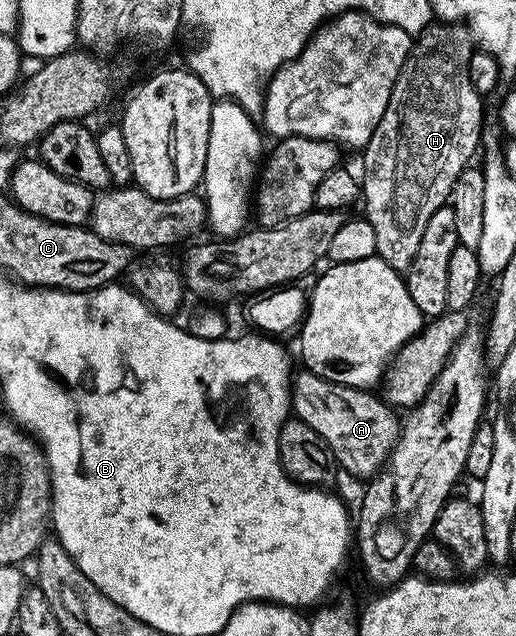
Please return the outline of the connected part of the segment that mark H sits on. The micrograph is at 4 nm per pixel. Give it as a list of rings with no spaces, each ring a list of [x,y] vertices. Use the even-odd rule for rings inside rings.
[[[437,22],[426,27],[416,37],[403,70],[399,70],[399,78],[395,78],[395,86],[391,90],[387,110],[383,110],[383,118],[379,118],[379,126],[375,126],[371,138],[365,143],[365,180],[363,176],[360,181],[363,204],[365,200],[363,216],[375,230],[377,255],[396,272],[408,272],[411,258],[415,258],[415,253],[419,251],[423,229],[427,227],[431,214],[446,207],[455,178],[459,178],[461,171],[470,167],[472,160],[469,159],[476,154],[477,148],[479,152],[482,147],[483,96],[475,90],[469,77],[469,59],[474,51],[472,36],[468,28],[460,23]]]

